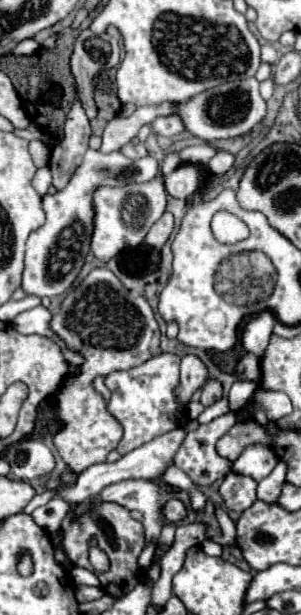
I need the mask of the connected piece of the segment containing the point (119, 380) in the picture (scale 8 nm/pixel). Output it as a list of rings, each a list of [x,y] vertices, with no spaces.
[[[160,353],[138,367],[132,367],[128,371],[116,371],[116,373],[110,373],[108,377],[104,377],[106,387],[112,391],[112,397],[106,407],[108,407],[110,415],[124,427],[124,437],[116,447],[116,451],[120,455],[126,455],[132,449],[152,441],[154,437],[168,433],[180,425],[174,421],[182,413],[182,409],[178,407],[176,397],[174,397],[174,389],[178,385],[178,375],[180,375],[180,357],[174,353]]]

